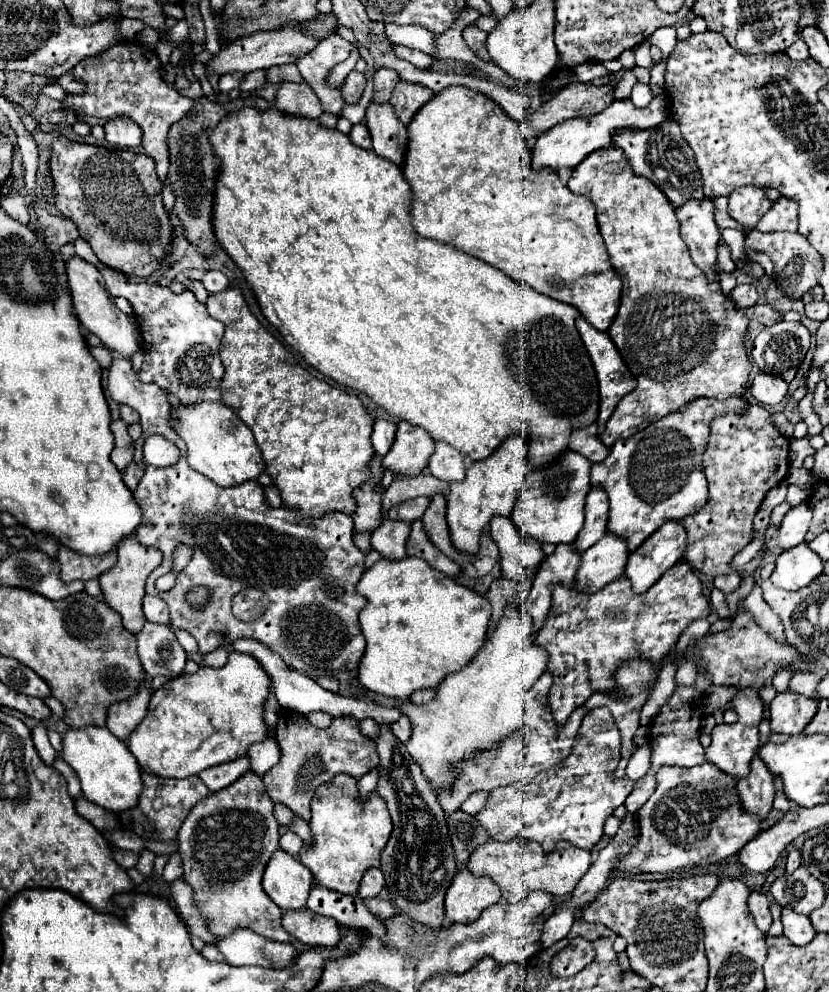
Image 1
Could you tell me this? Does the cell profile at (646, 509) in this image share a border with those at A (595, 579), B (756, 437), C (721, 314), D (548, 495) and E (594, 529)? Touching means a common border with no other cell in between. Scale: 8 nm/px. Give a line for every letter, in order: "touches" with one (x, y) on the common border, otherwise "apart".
A: touches (621, 539)
B: touches (702, 457)
C: touches (674, 412)
D: touches (589, 476)
E: touches (608, 504)

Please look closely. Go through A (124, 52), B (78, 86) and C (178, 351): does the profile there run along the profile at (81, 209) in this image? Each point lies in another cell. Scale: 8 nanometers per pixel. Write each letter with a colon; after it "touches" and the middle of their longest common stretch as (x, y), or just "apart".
A: touches (154, 168)
B: apart
C: touches (100, 260)

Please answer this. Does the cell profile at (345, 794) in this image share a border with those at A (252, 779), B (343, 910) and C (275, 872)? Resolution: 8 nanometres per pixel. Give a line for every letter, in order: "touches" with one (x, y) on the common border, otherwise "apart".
A: apart
B: touches (333, 890)
C: touches (307, 868)

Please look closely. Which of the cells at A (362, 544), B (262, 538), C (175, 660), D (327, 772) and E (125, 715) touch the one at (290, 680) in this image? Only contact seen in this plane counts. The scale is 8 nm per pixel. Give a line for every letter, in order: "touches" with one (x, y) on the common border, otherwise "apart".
A: apart
B: touches (273, 653)
C: apart
D: touches (294, 710)
E: apart

